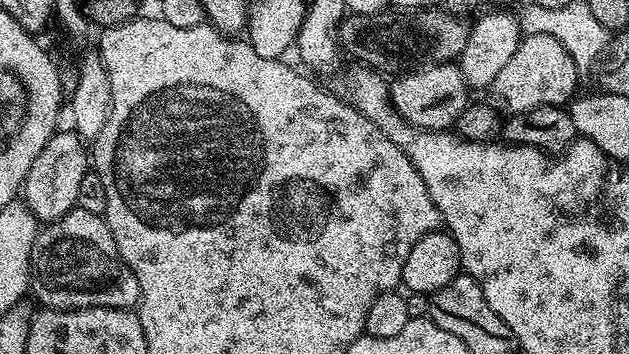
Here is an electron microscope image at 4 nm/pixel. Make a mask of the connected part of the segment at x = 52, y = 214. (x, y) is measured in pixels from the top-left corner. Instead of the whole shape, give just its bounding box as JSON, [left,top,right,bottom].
[22,130,89,223]

